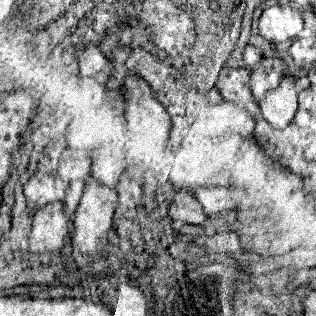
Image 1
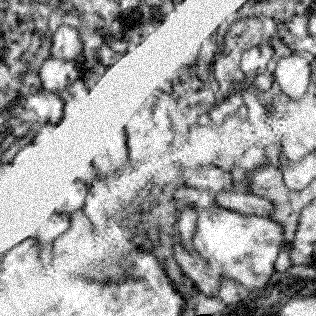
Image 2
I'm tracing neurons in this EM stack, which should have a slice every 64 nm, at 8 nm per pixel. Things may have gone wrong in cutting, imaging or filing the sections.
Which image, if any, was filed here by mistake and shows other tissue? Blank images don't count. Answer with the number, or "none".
none

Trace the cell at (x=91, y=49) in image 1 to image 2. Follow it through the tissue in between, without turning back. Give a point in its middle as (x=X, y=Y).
(x=65, y=45)

